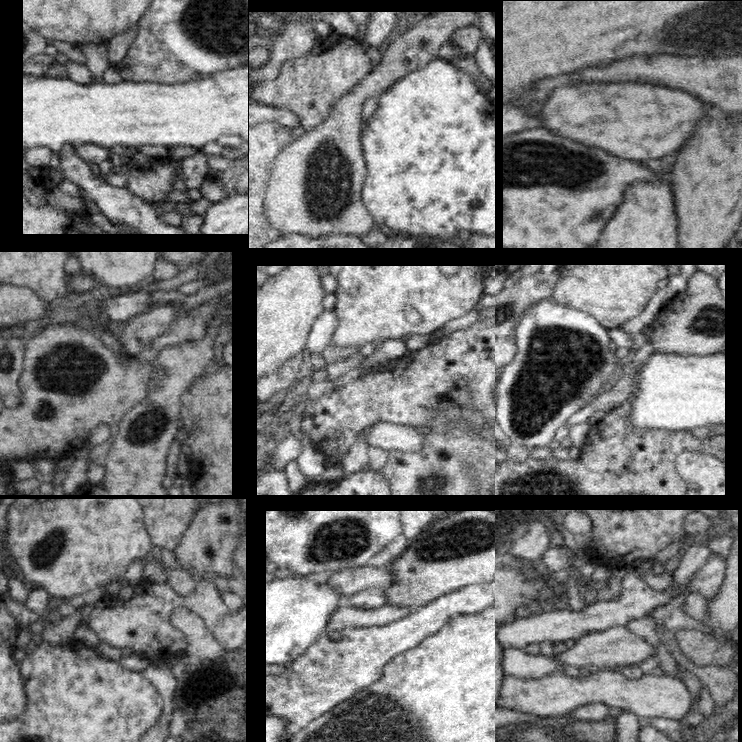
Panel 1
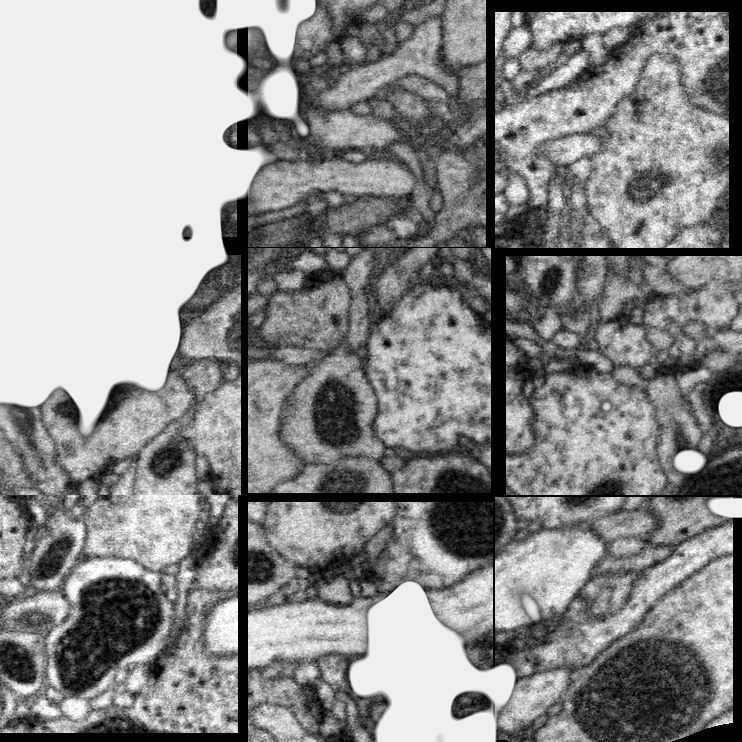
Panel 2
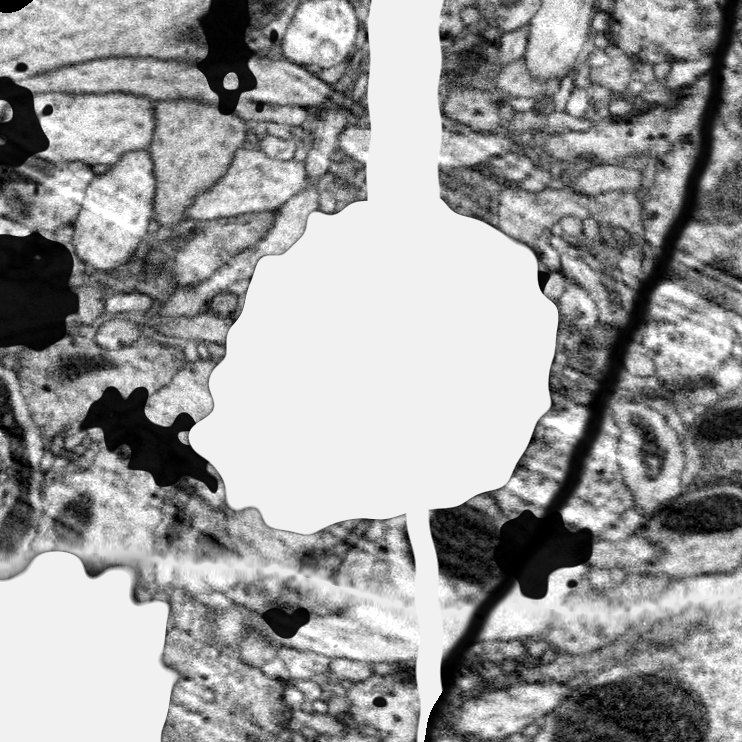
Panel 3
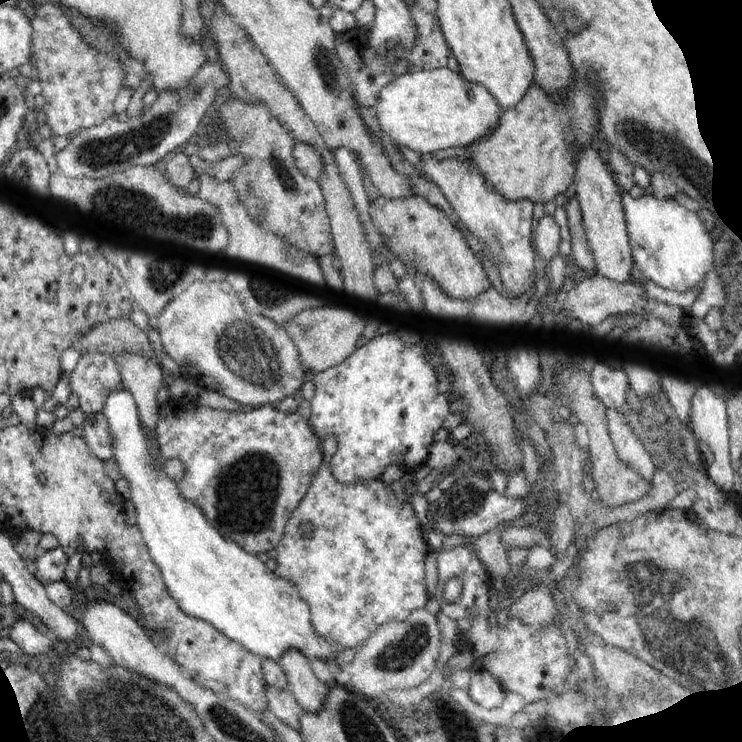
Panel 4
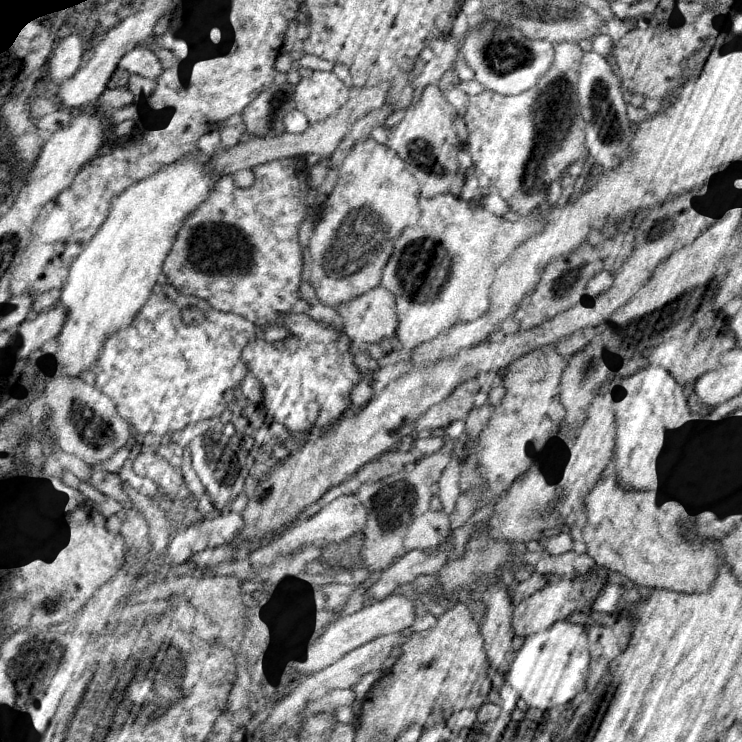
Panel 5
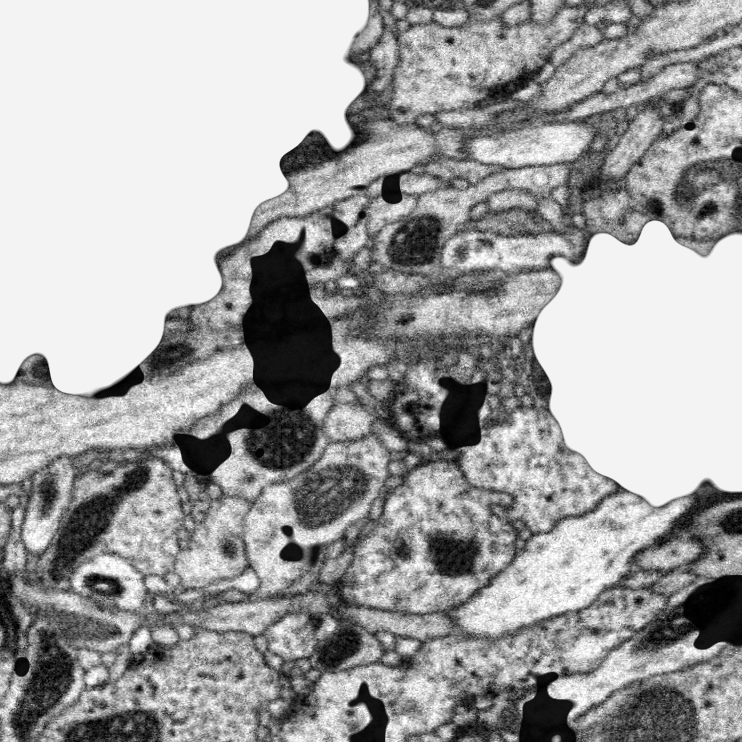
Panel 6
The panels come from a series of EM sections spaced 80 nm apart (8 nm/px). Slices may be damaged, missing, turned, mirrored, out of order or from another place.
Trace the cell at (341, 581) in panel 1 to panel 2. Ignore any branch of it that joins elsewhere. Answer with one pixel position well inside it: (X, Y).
(640, 523)

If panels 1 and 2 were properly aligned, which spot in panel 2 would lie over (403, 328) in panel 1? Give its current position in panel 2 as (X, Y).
(591, 35)

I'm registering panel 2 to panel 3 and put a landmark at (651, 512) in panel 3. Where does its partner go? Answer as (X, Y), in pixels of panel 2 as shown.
(683, 485)

